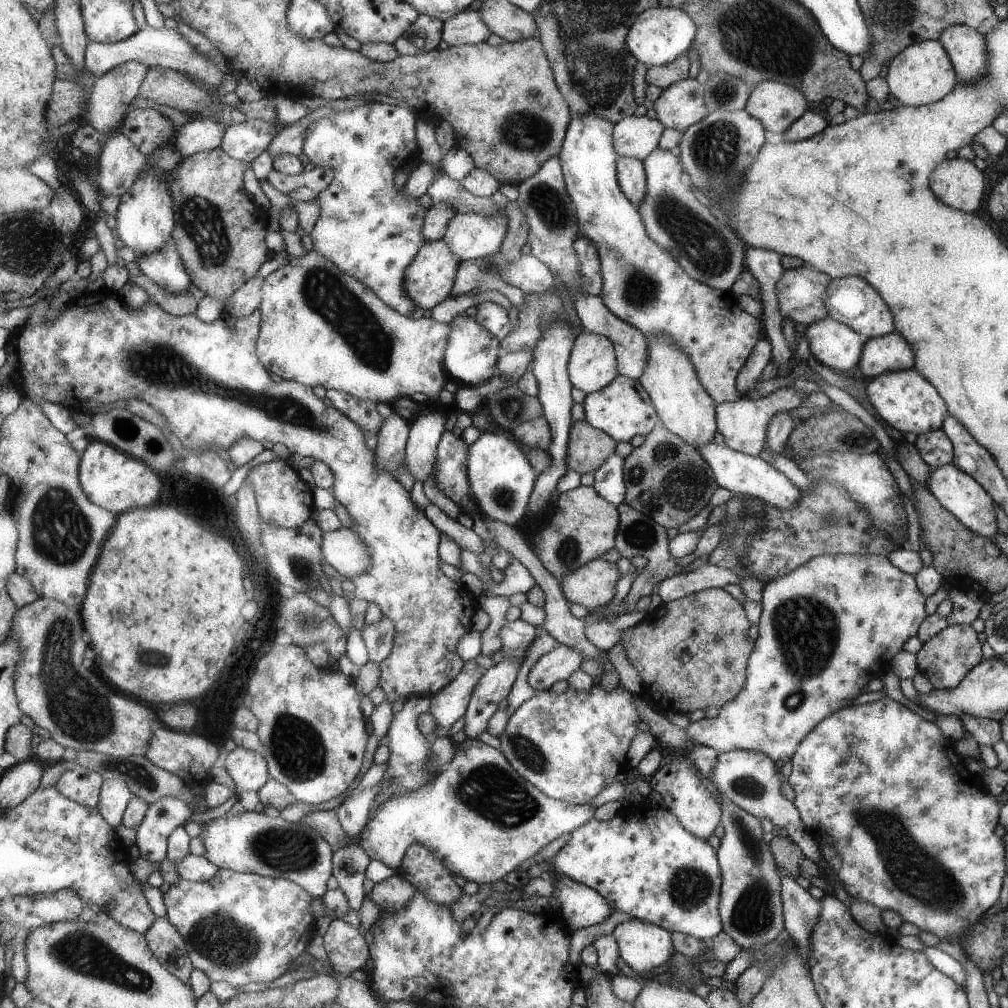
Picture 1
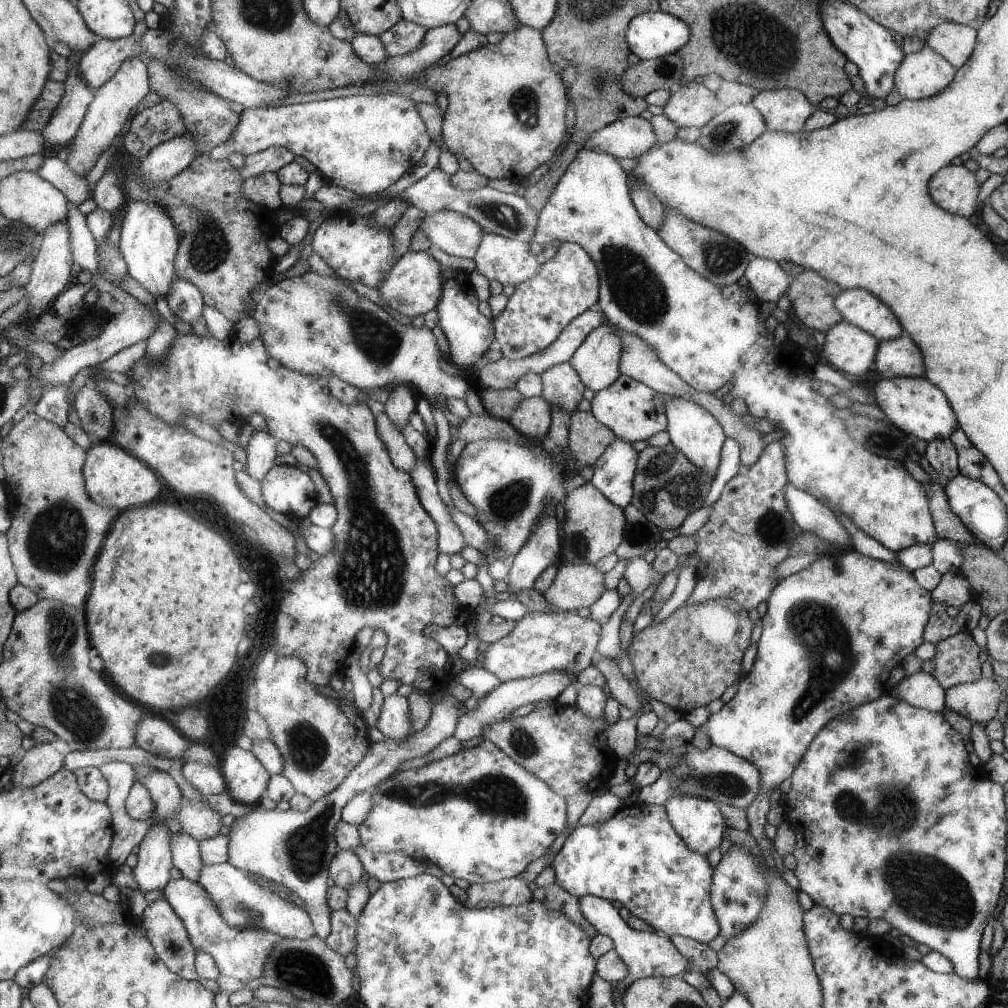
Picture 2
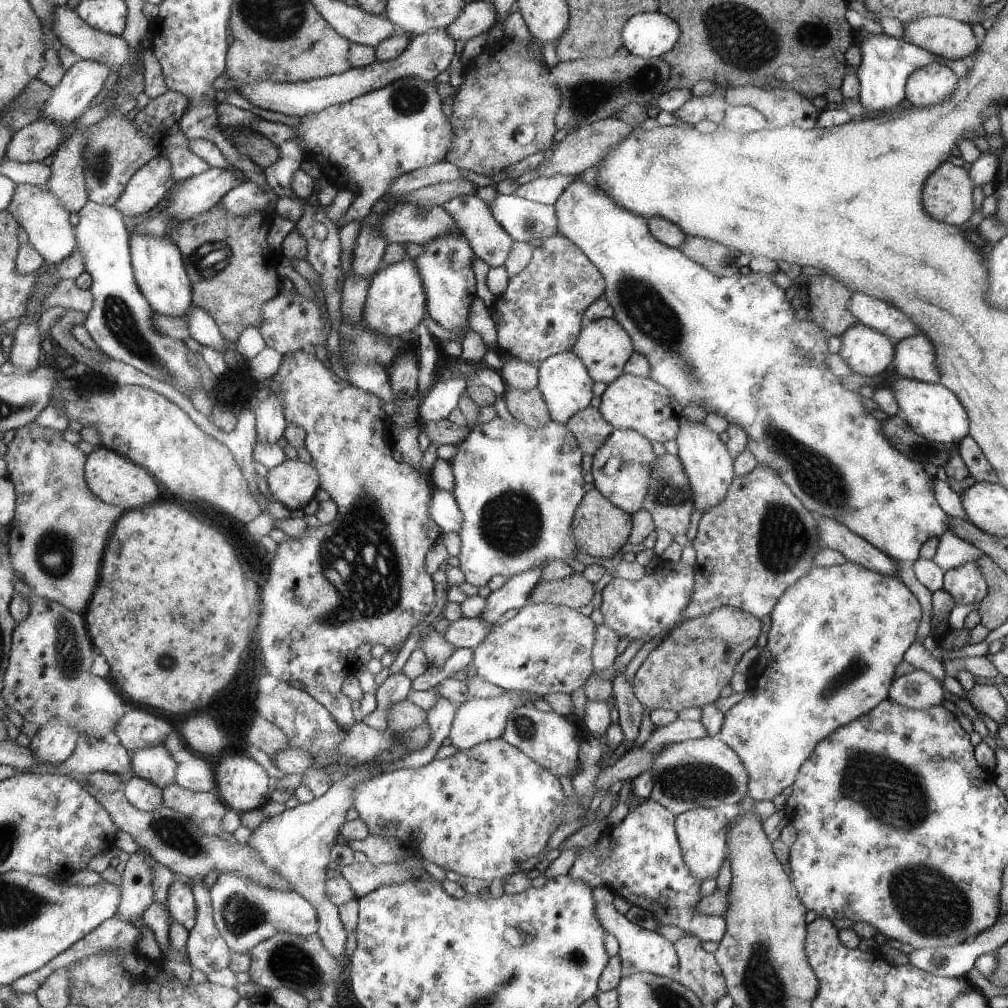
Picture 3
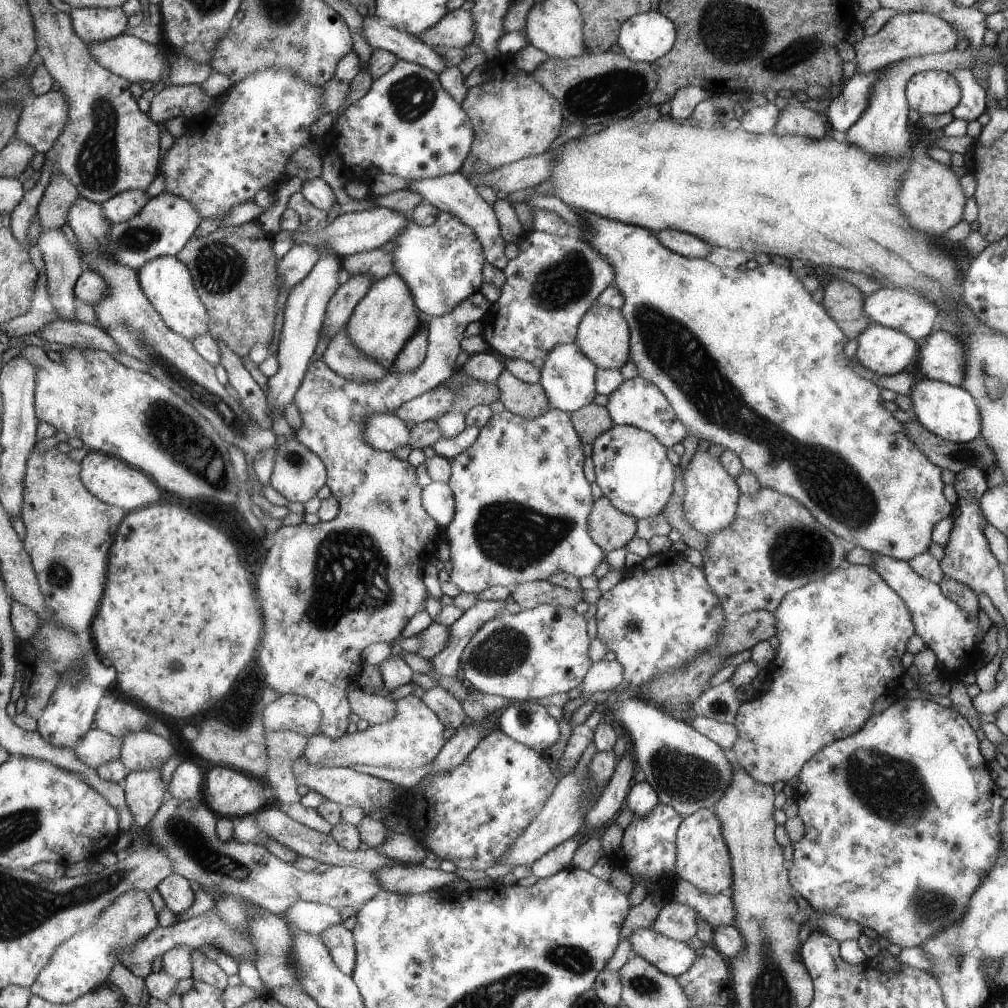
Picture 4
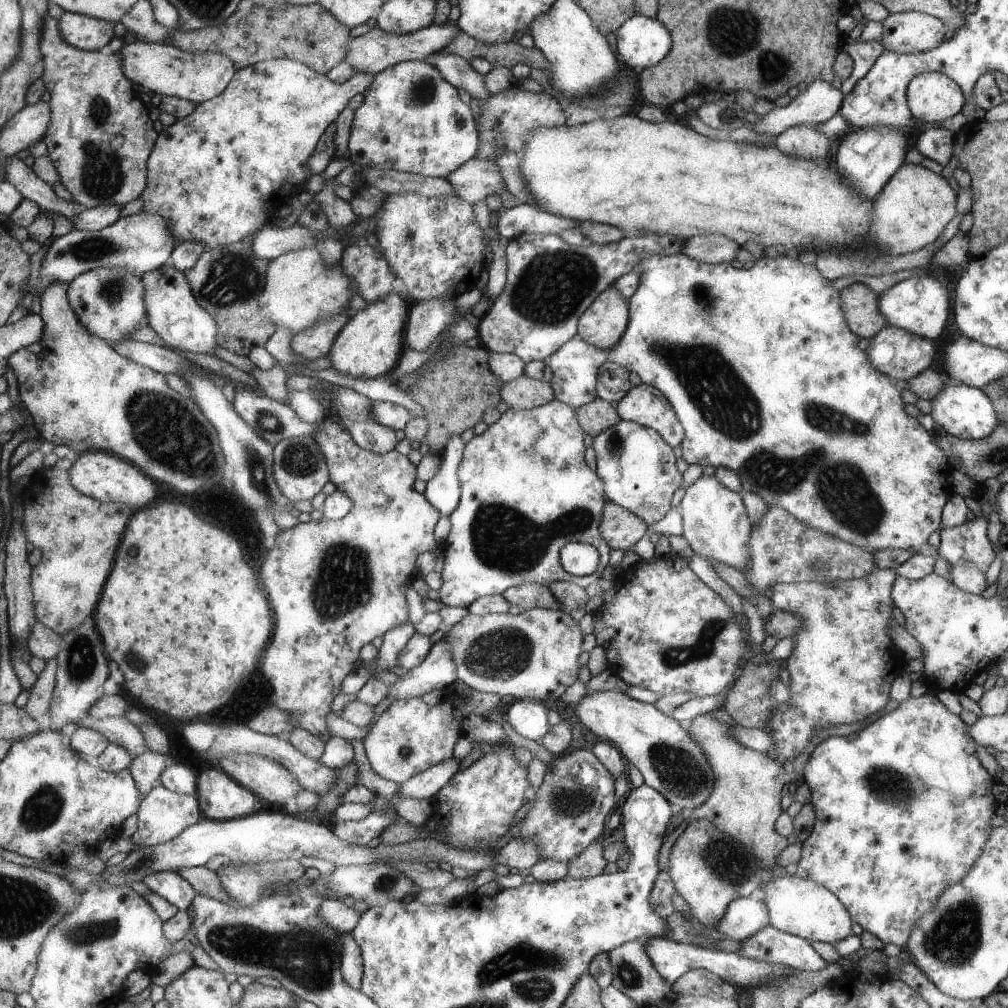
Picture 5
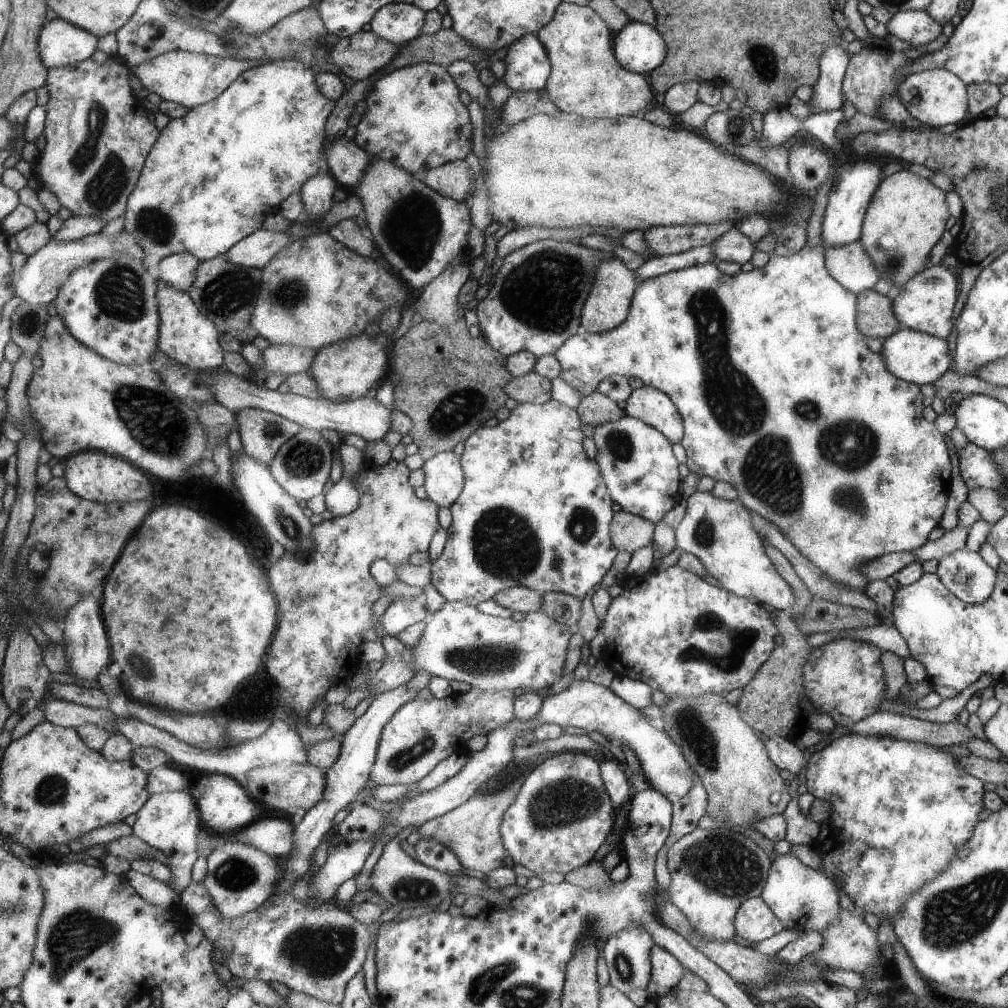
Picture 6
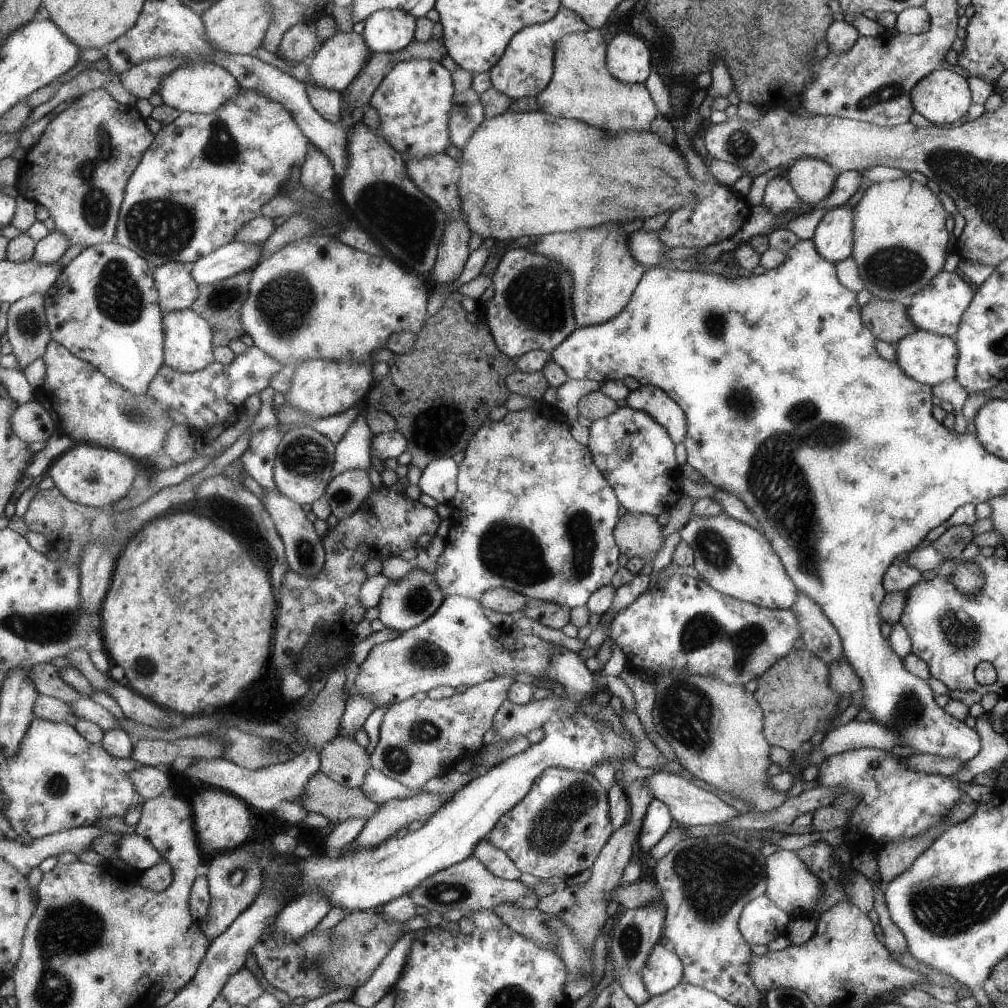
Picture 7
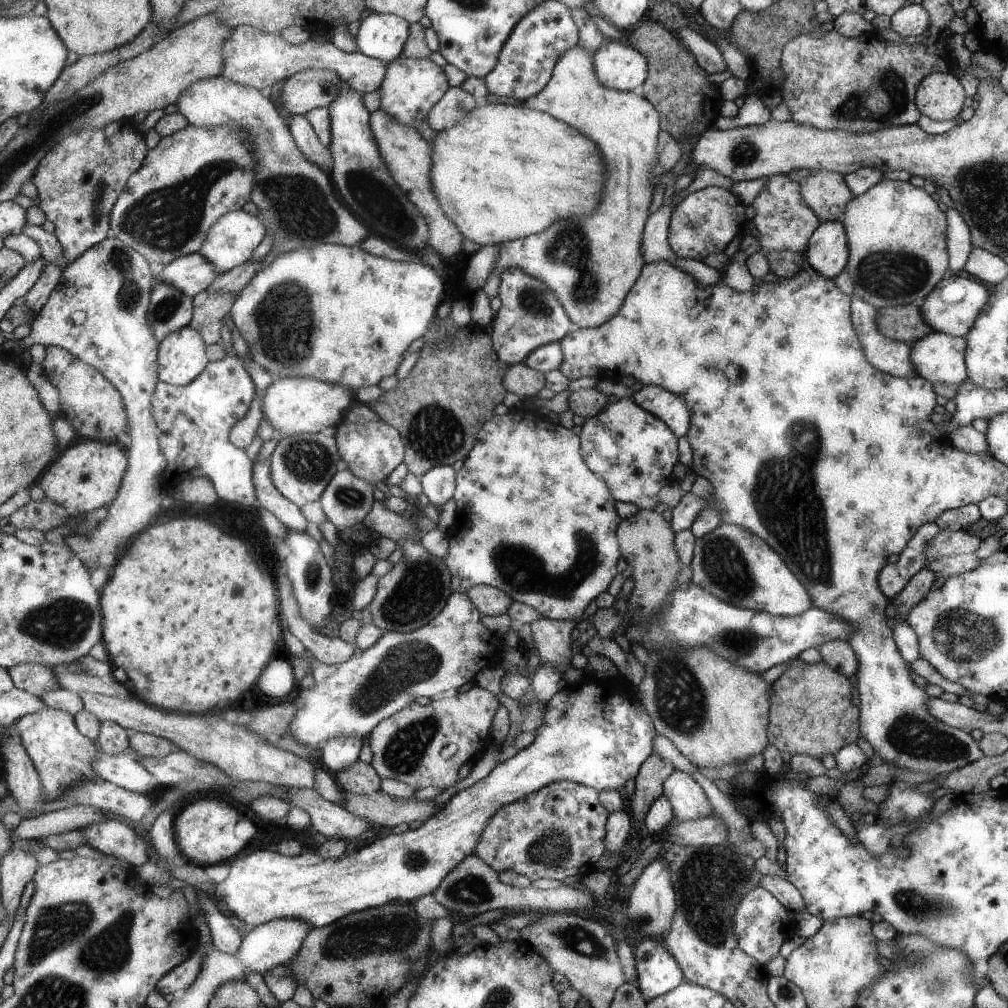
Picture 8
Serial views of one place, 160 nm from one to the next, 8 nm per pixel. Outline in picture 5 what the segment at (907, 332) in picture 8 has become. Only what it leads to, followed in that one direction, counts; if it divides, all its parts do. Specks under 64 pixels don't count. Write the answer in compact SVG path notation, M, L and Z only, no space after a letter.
M864 284L843 288L843 311L847 327L859 339L871 339L886 326L887 320L879 312L878 295Z

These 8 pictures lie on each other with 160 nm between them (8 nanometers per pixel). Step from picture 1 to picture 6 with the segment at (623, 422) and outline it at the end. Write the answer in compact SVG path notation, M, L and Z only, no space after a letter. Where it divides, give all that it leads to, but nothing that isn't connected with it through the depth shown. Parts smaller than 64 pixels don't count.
M642 385L631 391L622 407L625 415L666 435L671 444L682 440L682 415L679 414L674 401L663 394L663 391Z

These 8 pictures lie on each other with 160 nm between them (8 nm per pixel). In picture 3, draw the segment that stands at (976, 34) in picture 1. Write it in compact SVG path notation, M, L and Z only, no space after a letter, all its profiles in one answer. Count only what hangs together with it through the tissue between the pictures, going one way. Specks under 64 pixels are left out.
M923 16L901 24L901 42L924 49L942 60L964 60L978 46L972 26L945 16Z

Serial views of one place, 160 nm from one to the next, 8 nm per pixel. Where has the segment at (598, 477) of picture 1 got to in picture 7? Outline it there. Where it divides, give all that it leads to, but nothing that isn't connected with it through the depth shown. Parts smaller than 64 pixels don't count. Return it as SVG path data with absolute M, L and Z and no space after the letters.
M620 404L613 413L591 421L586 447L625 512L656 517L679 500L679 496L673 494L680 488L677 486L677 462L673 464L673 443L667 431L650 415Z

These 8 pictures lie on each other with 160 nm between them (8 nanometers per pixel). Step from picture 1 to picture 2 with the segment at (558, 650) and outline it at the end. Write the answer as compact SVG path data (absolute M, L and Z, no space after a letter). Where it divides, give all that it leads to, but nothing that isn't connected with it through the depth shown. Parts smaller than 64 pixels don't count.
M543 672L539 676L521 678L502 683L496 690L485 696L473 711L466 711L459 716L459 724L455 728L453 738L459 742L467 742L472 738L485 738L486 732L507 720L508 715L520 706L556 699L566 686L576 681L576 674L565 674L565 672Z

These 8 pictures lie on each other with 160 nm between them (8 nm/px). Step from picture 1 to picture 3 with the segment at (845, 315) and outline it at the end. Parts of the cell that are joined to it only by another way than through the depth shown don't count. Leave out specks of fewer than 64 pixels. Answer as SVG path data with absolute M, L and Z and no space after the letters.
M851 292L849 311L857 323L881 332L895 342L919 334L919 326L907 318L897 306L863 292Z

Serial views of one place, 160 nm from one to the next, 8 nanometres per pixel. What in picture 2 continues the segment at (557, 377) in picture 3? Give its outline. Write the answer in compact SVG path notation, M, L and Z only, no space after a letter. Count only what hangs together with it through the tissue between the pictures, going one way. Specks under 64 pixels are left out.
M568 361L549 366L539 374L539 378L542 384L540 398L557 410L565 410L569 414L575 411L583 398L585 386Z

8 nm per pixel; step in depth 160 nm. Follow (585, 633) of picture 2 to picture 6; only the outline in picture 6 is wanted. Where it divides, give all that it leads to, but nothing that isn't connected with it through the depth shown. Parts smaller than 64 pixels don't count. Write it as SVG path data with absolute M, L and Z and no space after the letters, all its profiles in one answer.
M446 601L443 607L428 619L421 642L413 648L414 663L416 670L423 668L431 676L439 676L447 681L461 680L484 691L512 691L523 688L526 692L543 695L553 682L559 680L569 636L571 634L565 623L557 622L541 610L524 613L521 620L513 620L511 617L488 615L475 605L461 601Z

